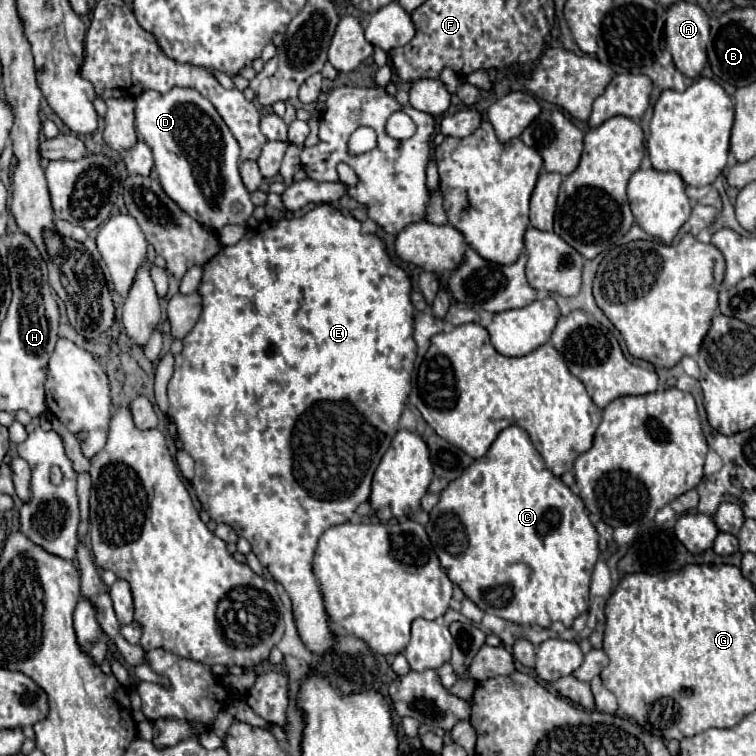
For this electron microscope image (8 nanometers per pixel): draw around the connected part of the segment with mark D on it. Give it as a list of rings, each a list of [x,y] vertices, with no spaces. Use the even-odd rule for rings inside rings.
[[[173,87],[165,95],[145,91],[137,97],[135,127],[153,151],[163,191],[181,211],[213,231],[221,231],[225,225],[247,227],[255,207],[239,177],[239,143],[205,97],[181,87]]]

